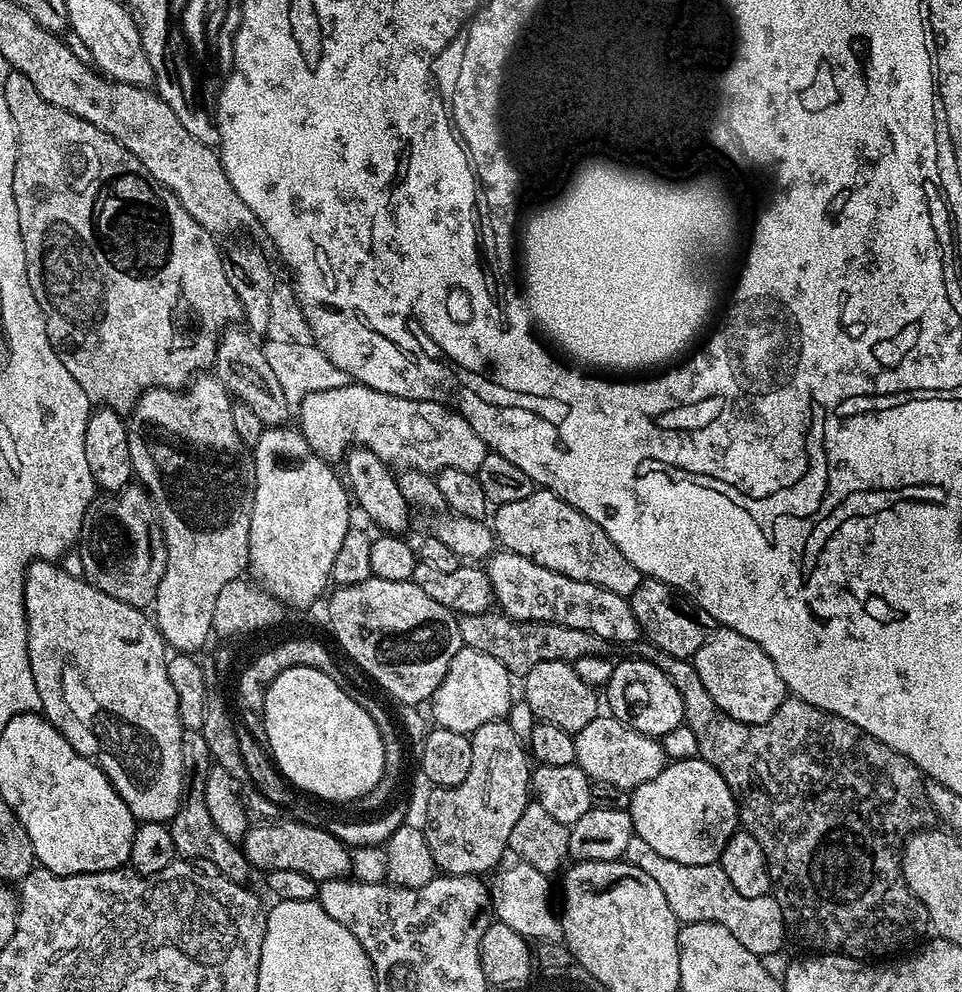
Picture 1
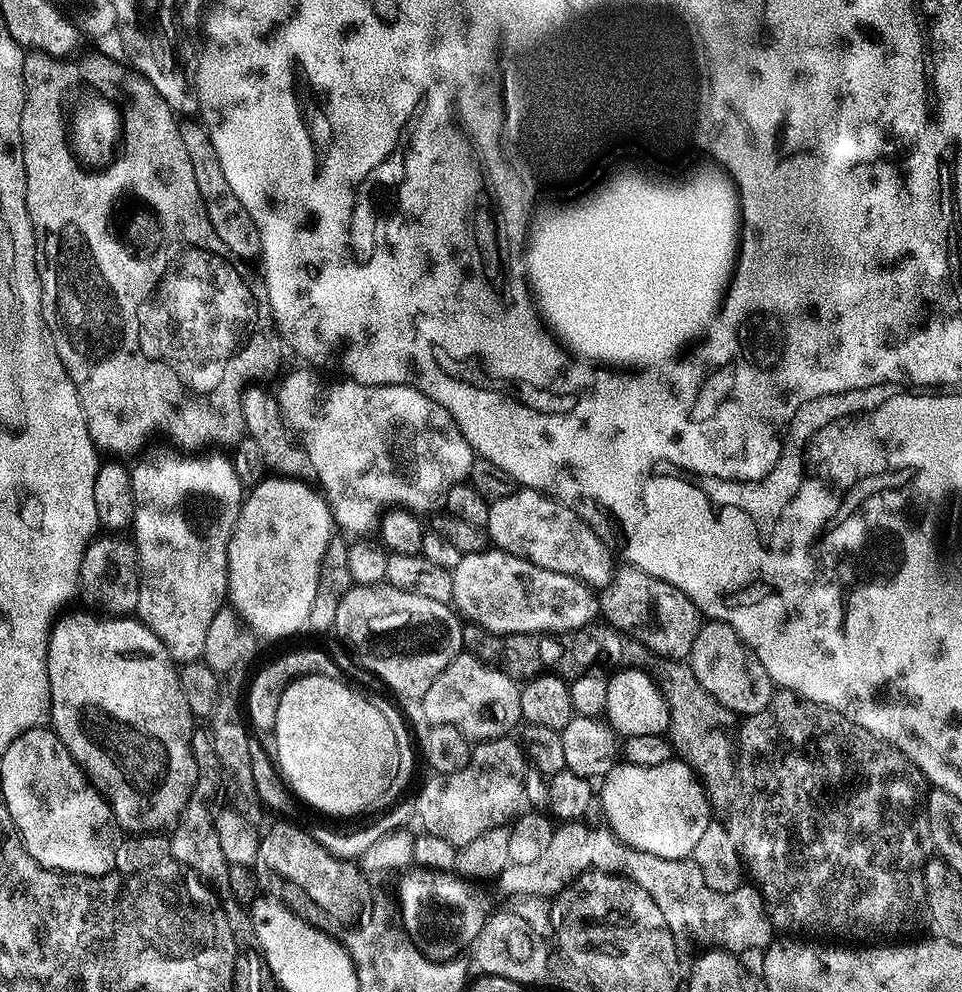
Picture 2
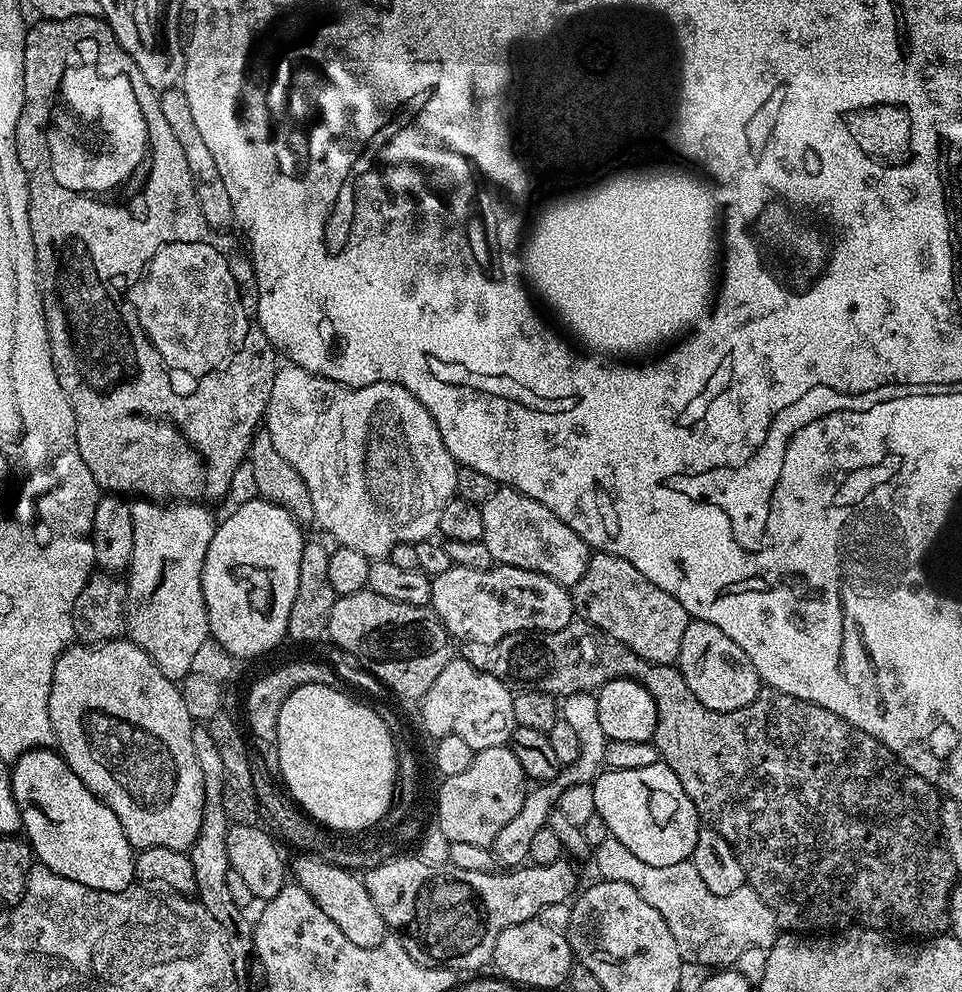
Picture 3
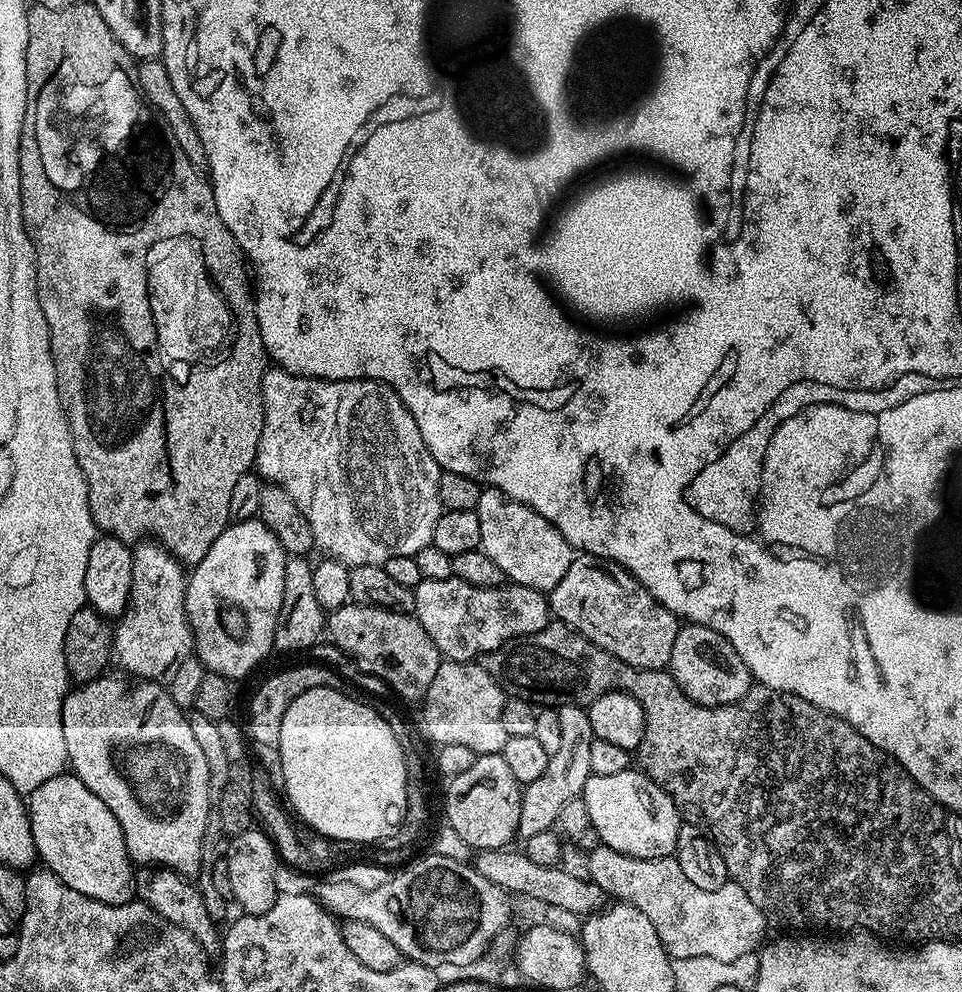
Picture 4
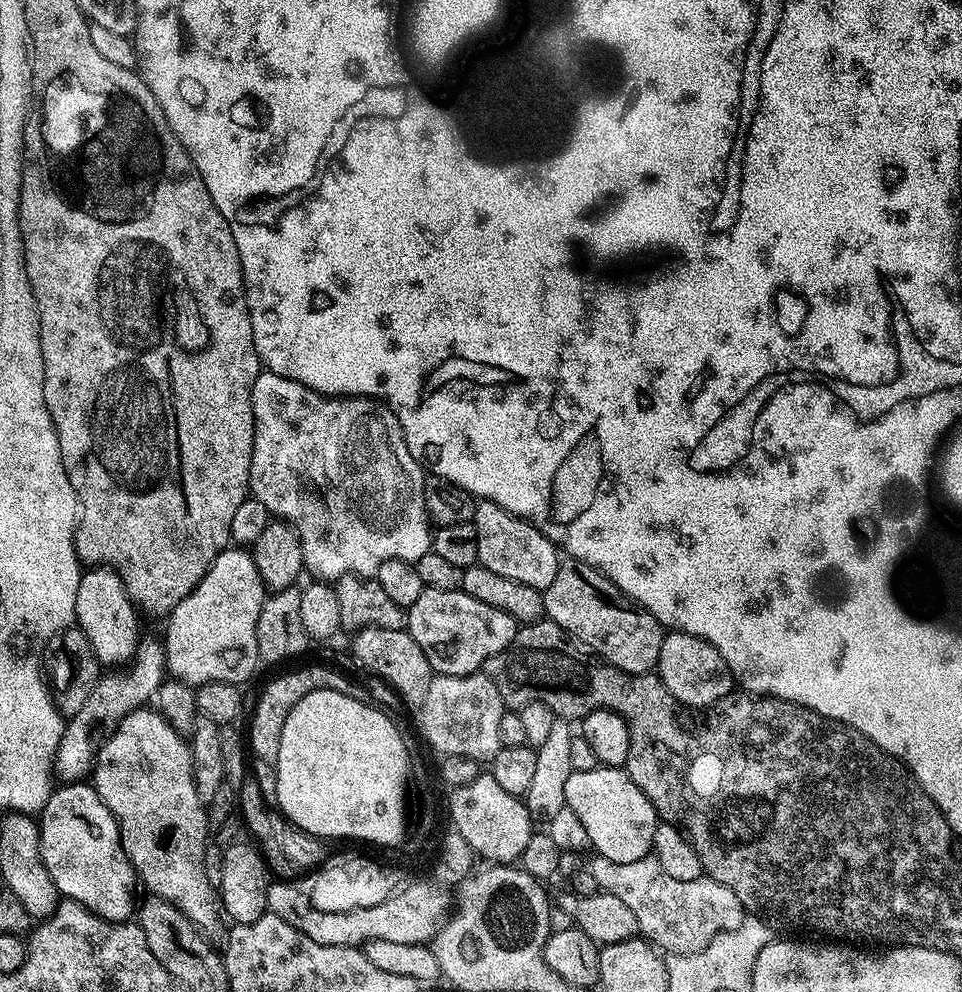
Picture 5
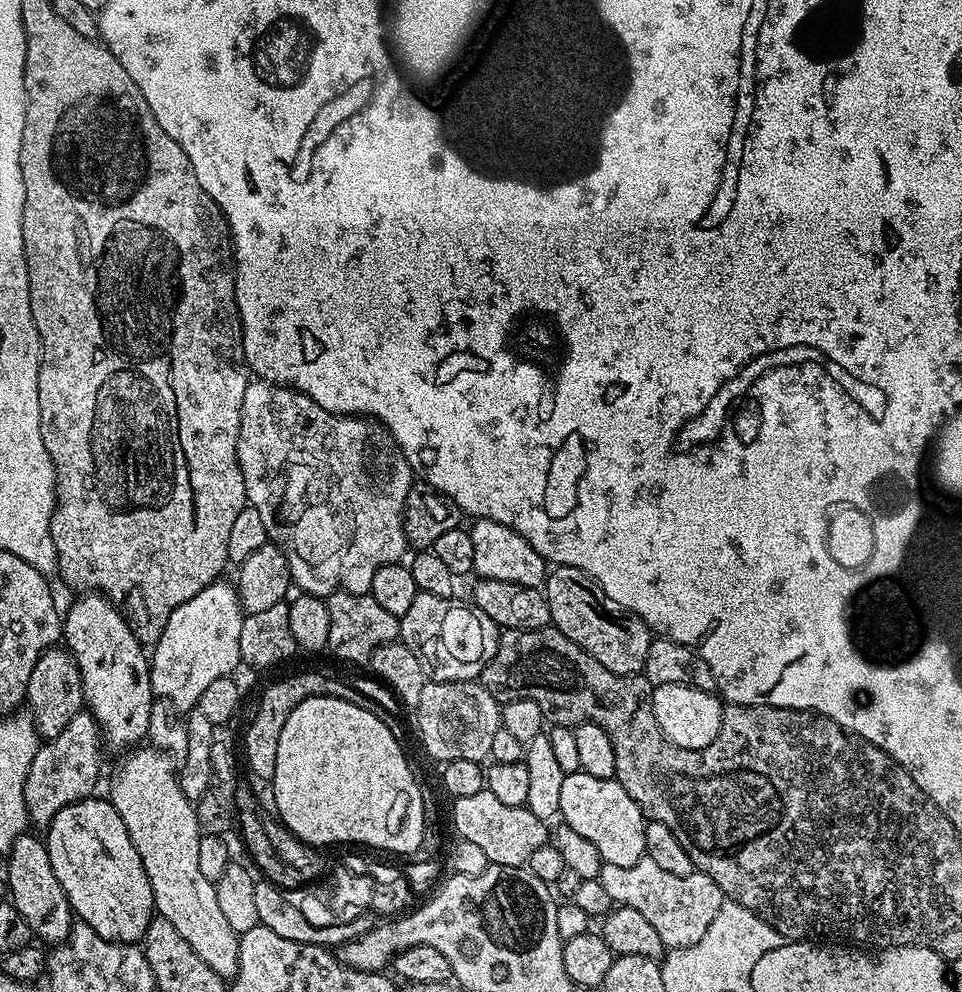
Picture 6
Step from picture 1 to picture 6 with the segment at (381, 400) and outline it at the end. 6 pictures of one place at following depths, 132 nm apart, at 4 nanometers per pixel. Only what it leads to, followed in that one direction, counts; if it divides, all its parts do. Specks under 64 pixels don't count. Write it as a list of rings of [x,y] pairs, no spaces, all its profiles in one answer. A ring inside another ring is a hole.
[[[256,378],[248,383],[246,398],[242,398],[240,429],[236,435],[234,459],[238,462],[240,477],[244,480],[247,503],[254,510],[258,510],[263,524],[266,525],[269,541],[282,550],[290,566],[293,585],[301,593],[326,598],[331,592],[341,588],[354,594],[368,594],[372,590],[374,574],[383,564],[395,564],[405,559],[404,551],[409,551],[410,545],[404,536],[404,503],[406,494],[410,494],[410,490],[414,487],[414,473],[406,462],[404,452],[396,445],[395,438],[380,421],[367,416],[335,416],[332,412],[322,410],[318,402],[314,402],[295,388],[285,388],[282,384],[272,384],[269,380]]]

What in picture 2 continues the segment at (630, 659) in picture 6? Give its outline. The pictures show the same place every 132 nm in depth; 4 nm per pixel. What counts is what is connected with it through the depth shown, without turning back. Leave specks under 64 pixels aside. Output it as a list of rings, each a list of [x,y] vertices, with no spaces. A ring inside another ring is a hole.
[[[631,566],[617,567],[610,583],[599,593],[600,616],[619,632],[632,636],[654,654],[671,660],[687,661],[692,655],[694,638],[702,623],[702,614],[682,590],[670,582],[654,578]]]

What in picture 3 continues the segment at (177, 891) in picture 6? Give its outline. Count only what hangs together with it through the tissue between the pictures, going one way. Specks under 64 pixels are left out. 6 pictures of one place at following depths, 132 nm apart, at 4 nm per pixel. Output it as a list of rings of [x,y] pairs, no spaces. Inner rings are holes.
[[[127,638],[118,640],[106,640],[103,644],[86,644],[83,642],[73,643],[65,648],[64,653],[58,658],[54,666],[54,678],[50,686],[50,722],[52,723],[52,734],[55,747],[58,749],[65,762],[82,778],[82,782],[103,804],[107,804],[110,810],[122,822],[122,830],[126,838],[131,842],[133,849],[153,848],[154,846],[166,846],[166,850],[178,850],[188,852],[199,836],[199,828],[202,826],[204,808],[204,790],[202,769],[195,757],[194,745],[191,741],[194,721],[186,710],[186,702],[182,702],[182,694],[177,681],[166,678],[162,670],[136,644]]]

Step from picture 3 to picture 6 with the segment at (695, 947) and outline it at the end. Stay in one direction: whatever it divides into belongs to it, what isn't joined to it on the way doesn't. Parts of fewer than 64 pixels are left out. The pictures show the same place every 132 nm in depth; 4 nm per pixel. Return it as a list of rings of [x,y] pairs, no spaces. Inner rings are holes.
[[[644,855],[634,866],[614,866],[604,864],[599,874],[599,882],[606,888],[613,905],[638,910],[658,930],[658,938],[662,938],[665,949],[689,948],[694,946],[710,930],[710,922],[714,922],[714,914],[725,902],[725,894],[720,887],[704,872],[692,871],[686,878],[678,878],[678,874],[670,874],[660,869]]]

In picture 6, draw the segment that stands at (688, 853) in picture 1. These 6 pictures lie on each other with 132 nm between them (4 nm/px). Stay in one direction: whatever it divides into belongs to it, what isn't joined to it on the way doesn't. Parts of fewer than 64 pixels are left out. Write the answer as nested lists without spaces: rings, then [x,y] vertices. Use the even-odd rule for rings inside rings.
[[[569,772],[562,782],[559,819],[582,838],[587,838],[598,850],[605,864],[634,866],[646,855],[646,817],[638,802],[622,790],[615,778],[594,778],[594,774]]]

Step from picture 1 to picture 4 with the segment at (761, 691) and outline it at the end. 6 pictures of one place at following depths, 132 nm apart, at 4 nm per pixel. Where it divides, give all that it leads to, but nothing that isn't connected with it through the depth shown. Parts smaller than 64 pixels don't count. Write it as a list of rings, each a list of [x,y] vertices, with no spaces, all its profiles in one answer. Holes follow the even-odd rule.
[[[685,623],[678,630],[678,638],[674,638],[674,650],[670,653],[667,671],[671,672],[674,682],[694,702],[707,708],[721,708],[727,704],[738,702],[742,694],[754,687],[752,672],[742,662],[738,650],[722,638],[714,630],[704,624]]]

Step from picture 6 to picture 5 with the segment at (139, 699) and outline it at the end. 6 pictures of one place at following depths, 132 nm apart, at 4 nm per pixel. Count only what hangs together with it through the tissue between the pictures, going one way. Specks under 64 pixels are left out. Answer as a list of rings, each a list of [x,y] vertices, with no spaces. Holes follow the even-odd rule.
[[[92,566],[81,575],[76,595],[75,623],[90,638],[97,660],[104,666],[116,666],[131,659],[141,637],[136,621],[137,605],[124,588],[122,578],[110,567]]]

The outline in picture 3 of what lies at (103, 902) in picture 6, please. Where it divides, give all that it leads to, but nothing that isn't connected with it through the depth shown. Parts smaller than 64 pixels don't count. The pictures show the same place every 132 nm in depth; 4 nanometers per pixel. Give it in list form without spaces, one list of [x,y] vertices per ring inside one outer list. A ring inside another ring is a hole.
[[[51,747],[37,748],[18,757],[11,765],[12,793],[20,811],[20,823],[35,859],[45,864],[54,874],[62,874],[62,878],[70,878],[74,882],[82,882],[82,886],[90,886],[94,890],[107,892],[125,892],[133,887],[136,876],[134,849],[122,830],[122,822],[103,804],[74,770],[65,762],[59,751]]]

